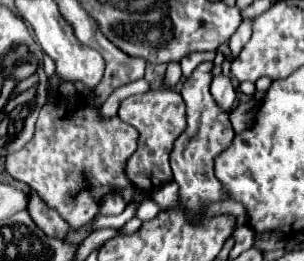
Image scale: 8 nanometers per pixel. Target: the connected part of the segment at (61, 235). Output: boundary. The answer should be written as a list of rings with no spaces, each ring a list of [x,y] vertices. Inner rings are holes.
[[[37,192],[29,194],[29,214],[33,218],[33,222],[47,234],[59,240],[65,240],[67,232],[69,232],[69,224],[65,224],[65,220],[59,216],[57,210],[49,208],[39,196]]]

